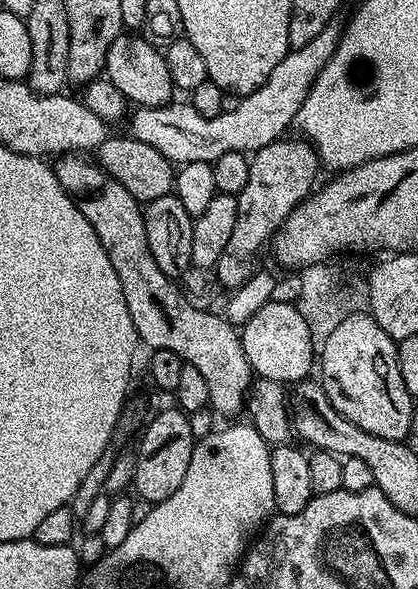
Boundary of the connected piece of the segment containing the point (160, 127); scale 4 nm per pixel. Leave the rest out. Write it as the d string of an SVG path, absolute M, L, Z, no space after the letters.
M327 25L325 31L317 35L317 39L305 43L305 47L288 51L285 59L281 59L281 63L277 63L277 67L269 71L269 79L265 79L265 83L261 83L257 91L240 96L229 111L221 112L216 117L206 117L189 103L168 103L148 109L139 107L134 110L135 114L130 114L130 136L149 143L149 147L157 147L157 151L161 151L161 155L168 157L176 166L213 162L229 151L254 155L261 147L280 140L287 131L287 125L289 127L294 122L317 75L323 70L333 51L337 51L341 36L340 26L337 25Z

